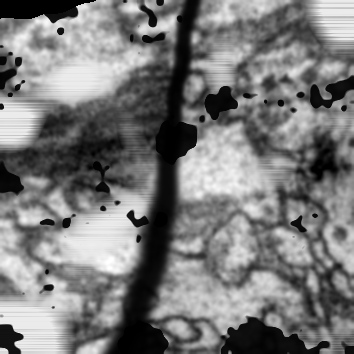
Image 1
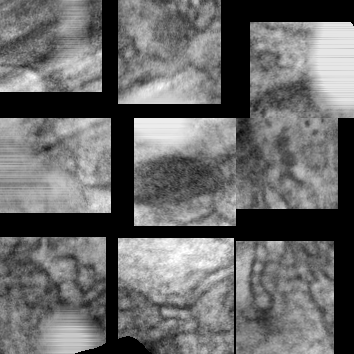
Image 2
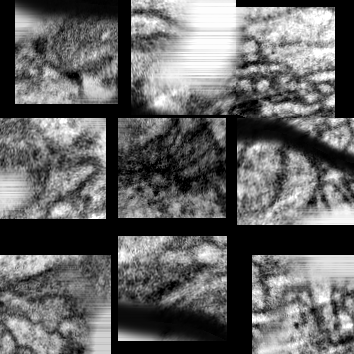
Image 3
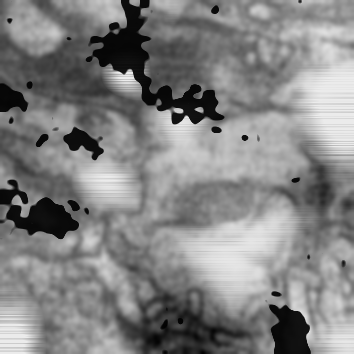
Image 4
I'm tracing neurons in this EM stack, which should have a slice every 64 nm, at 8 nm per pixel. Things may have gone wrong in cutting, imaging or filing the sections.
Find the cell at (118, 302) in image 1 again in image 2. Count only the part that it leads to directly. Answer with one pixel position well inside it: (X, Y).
(33, 206)

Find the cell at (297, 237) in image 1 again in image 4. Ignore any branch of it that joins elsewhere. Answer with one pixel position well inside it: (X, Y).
(343, 249)

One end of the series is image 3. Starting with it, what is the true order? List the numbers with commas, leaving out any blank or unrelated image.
3, 2, 4, 1

